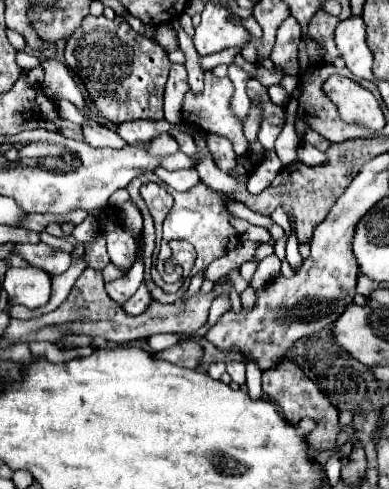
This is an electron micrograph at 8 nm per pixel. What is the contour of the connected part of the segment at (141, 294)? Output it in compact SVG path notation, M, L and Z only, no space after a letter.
M141 283L141 287L137 289L137 293L123 305L123 309L125 309L129 315L141 315L141 313L145 313L145 311L149 309L151 303L153 303L153 297L151 297L147 285Z

